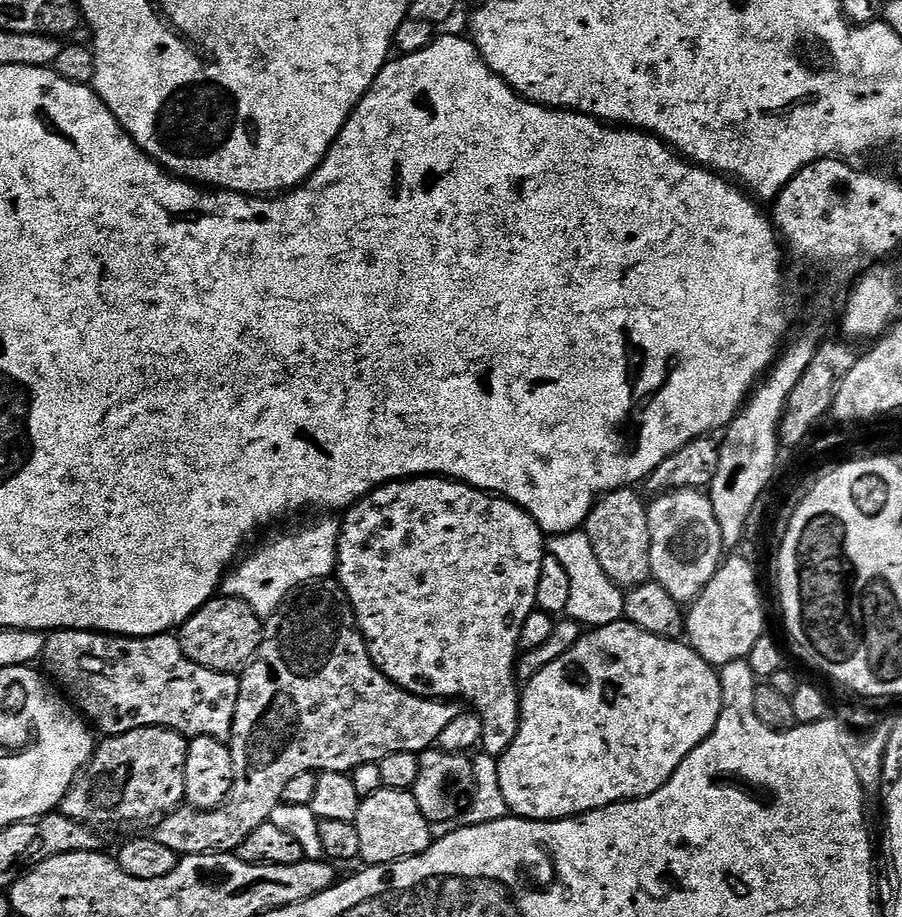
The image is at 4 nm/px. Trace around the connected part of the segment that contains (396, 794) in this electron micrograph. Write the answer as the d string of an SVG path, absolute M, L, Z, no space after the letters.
M380 788L374 794L363 797L354 821L358 839L362 845L360 860L365 865L393 864L411 856L417 856L432 845L432 825L418 810L418 802L411 791Z

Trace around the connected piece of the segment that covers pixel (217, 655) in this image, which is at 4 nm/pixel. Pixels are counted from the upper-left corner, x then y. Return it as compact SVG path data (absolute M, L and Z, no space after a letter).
M220 594L207 600L190 619L180 625L178 639L186 658L190 658L190 662L194 662L198 666L206 666L206 670L236 674L247 668L252 663L252 659L256 657L260 643L264 640L264 625L265 621L247 602L233 596Z

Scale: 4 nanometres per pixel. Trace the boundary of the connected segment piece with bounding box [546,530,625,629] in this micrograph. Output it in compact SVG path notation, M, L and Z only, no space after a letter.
M582 530L566 532L563 536L552 536L546 544L547 551L560 563L562 571L568 575L568 612L567 619L577 620L589 629L601 628L621 619L624 614L625 593L602 570L602 562L594 555L594 546Z

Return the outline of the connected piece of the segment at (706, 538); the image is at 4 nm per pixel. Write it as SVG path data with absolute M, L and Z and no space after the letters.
M677 488L653 500L648 504L652 580L678 601L697 600L726 556L714 506L707 491L699 488Z

